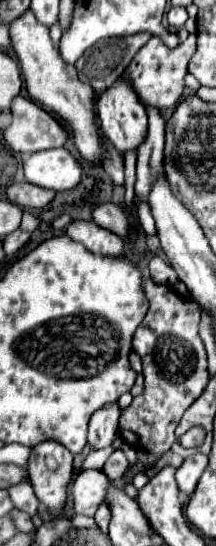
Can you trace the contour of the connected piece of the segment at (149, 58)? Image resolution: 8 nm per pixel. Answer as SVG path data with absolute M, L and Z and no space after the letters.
M190 34L182 45L174 49L170 49L157 36L150 38L150 41L142 47L142 51L138 51L138 55L134 57L134 63L130 63L130 67L124 73L124 77L134 81L134 89L138 91L142 103L150 103L152 107L158 107L158 109L176 107L184 91L184 77L188 73L188 61L190 61L190 55L196 51L196 45L196 34Z

